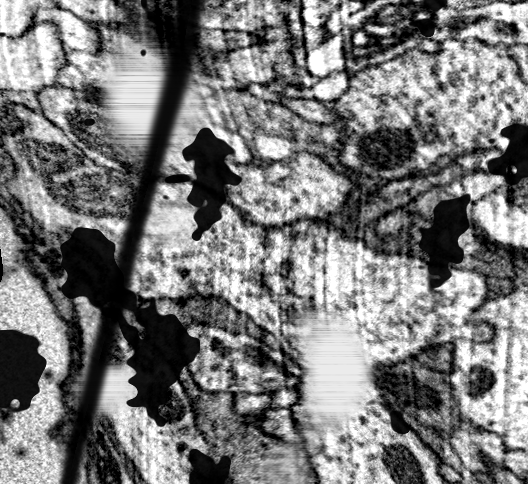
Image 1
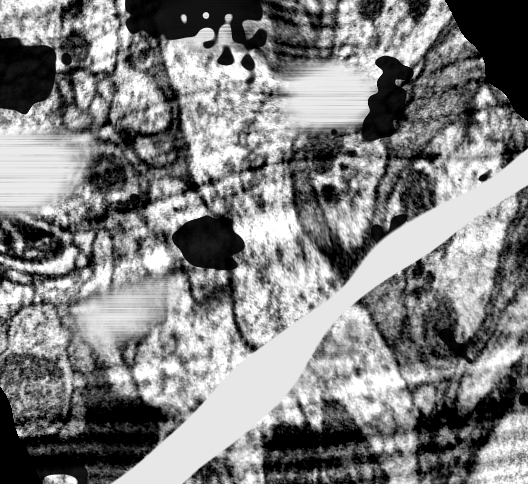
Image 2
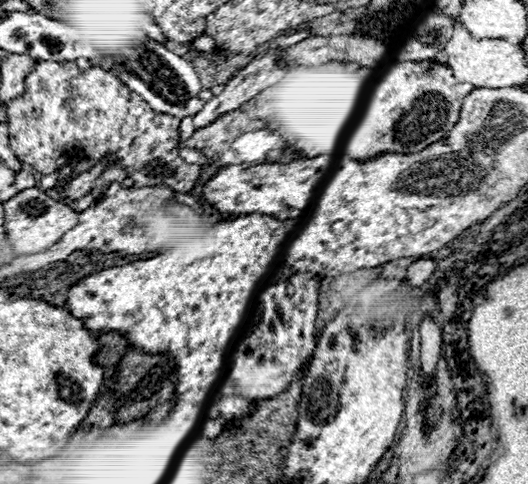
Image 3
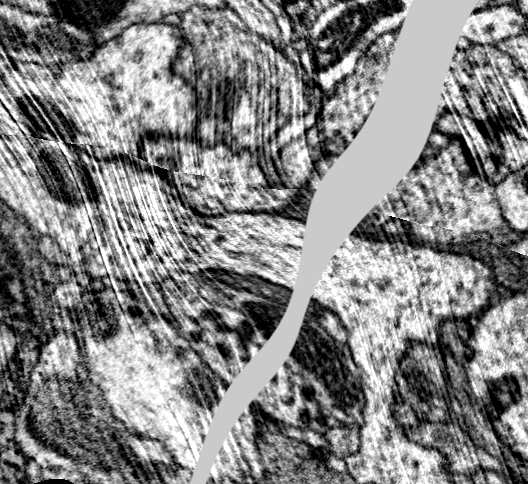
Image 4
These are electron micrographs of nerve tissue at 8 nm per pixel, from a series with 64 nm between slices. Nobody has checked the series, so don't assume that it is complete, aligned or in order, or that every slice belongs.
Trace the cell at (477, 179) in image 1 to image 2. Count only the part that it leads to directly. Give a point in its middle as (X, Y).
(85, 84)

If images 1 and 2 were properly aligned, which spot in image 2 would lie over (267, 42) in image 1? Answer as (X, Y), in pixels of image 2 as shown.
(66, 310)

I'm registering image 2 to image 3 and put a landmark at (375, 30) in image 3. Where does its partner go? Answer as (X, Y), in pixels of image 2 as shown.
(103, 407)

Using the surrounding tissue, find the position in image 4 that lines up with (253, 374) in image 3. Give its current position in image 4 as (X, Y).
(299, 404)

